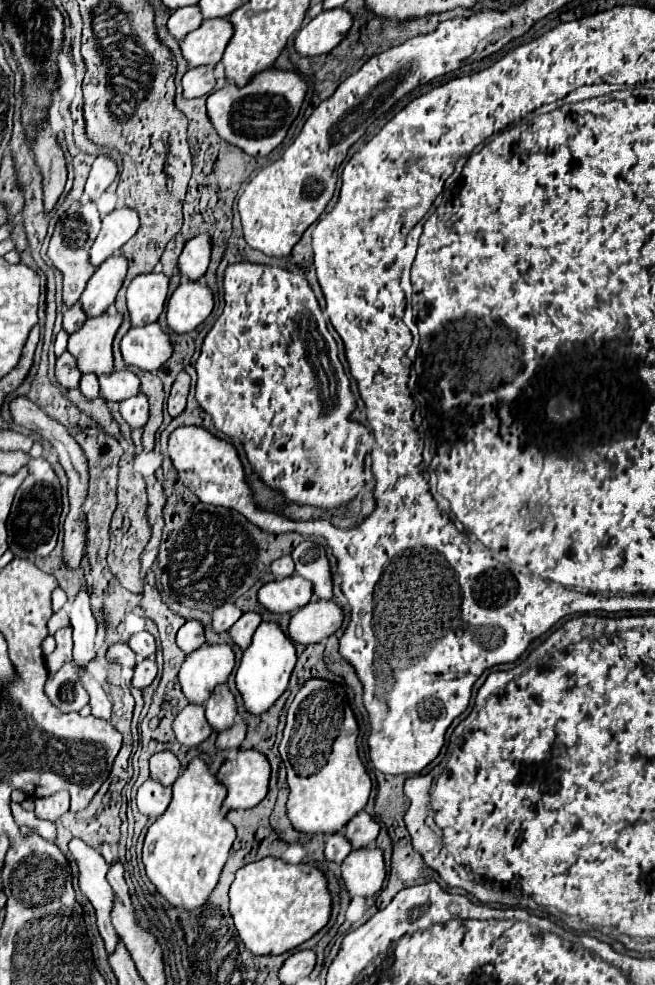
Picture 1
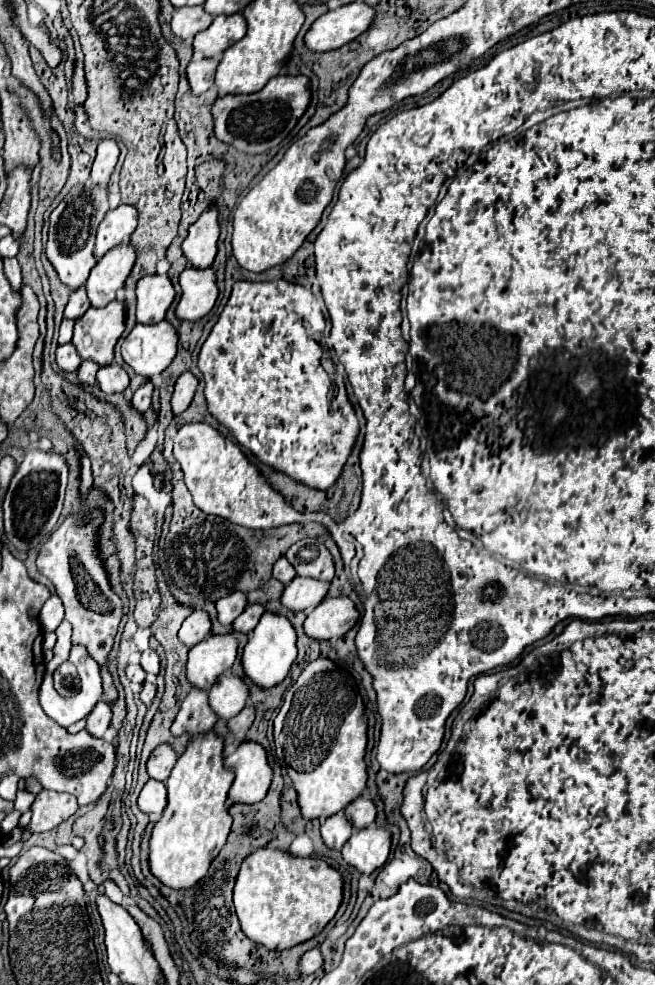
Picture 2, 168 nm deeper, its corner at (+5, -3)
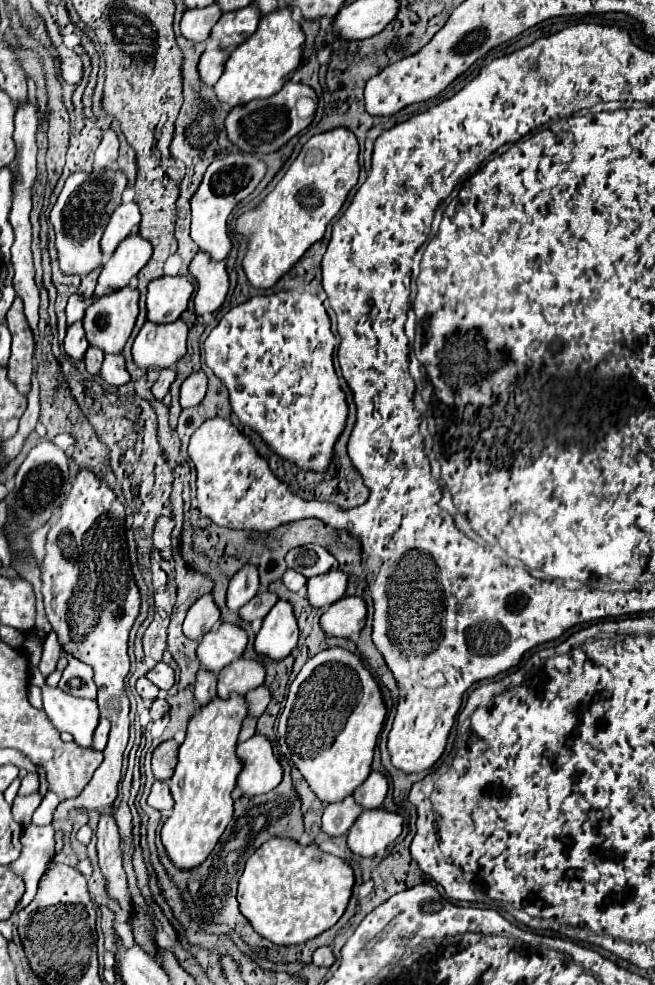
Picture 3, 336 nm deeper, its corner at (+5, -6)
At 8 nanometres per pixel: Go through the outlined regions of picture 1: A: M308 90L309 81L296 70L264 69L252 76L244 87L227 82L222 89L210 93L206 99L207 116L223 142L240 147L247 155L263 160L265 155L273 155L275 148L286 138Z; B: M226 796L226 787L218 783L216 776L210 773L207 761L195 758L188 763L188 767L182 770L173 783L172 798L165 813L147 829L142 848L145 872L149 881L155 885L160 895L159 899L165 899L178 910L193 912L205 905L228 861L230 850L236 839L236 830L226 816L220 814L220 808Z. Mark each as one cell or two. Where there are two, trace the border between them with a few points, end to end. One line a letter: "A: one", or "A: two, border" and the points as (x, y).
A: one
B: one

